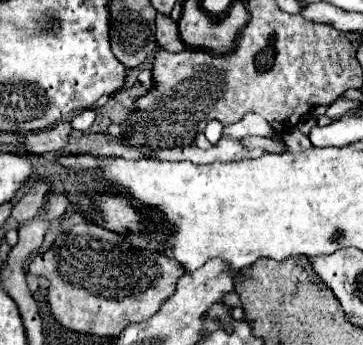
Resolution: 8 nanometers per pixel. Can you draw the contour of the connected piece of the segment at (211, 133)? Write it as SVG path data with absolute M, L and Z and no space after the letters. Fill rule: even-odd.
M210 121L210 123L206 125L204 135L206 135L206 139L208 139L212 145L216 145L218 139L222 137L222 127L220 127L220 123L218 123L218 121Z

